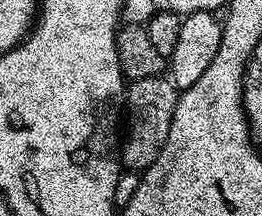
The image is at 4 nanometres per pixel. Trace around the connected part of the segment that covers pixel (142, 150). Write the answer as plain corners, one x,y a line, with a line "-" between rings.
166,75
129,82
124,93
124,140
120,145
120,160
127,170
145,171
160,155
172,127
178,95
179,90

